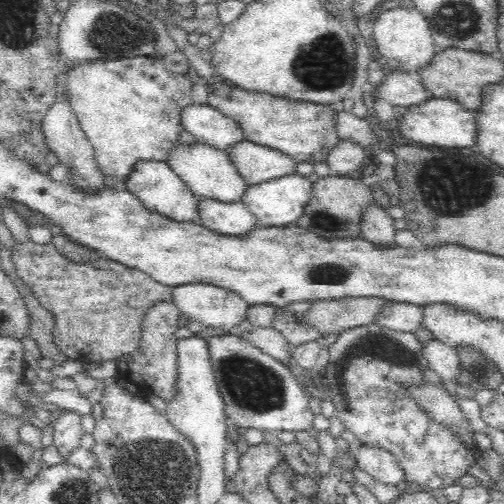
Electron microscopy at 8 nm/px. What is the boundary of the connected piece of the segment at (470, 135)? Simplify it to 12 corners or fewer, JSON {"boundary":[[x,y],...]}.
{"boundary":[[432,97],[398,117],[416,144],[470,148],[474,112]]}

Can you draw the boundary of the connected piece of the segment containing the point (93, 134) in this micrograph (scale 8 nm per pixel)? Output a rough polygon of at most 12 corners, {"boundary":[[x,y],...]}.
{"boundary":[[159,56],[61,82],[104,177],[180,146],[193,80]]}

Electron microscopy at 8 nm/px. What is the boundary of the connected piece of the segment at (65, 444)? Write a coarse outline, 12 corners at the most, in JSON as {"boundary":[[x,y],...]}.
{"boundary":[[60,411],[51,443],[62,460],[79,447],[81,416]]}

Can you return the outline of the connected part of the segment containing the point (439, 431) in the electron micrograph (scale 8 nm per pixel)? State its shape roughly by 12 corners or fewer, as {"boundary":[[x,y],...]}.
{"boundary":[[340,331],[320,378],[334,417],[406,481],[454,485],[479,452],[410,395],[416,334]]}

